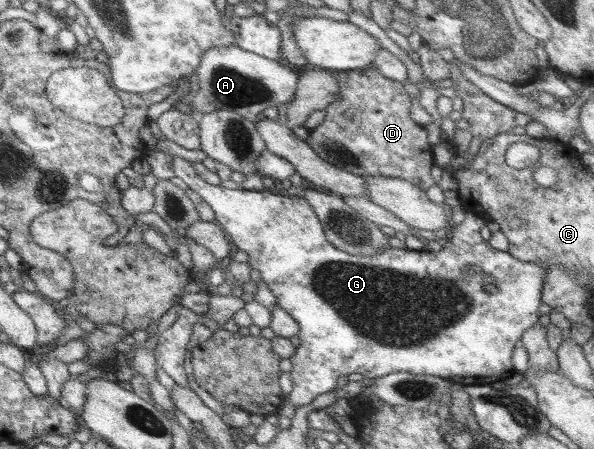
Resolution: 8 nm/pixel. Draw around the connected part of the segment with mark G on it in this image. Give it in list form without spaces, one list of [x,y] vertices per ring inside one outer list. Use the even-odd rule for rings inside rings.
[[[173,156],[174,176],[181,178],[189,190],[197,192],[199,198],[203,202],[207,202],[213,210],[214,223],[217,226],[221,226],[224,230],[227,240],[233,244],[235,252],[245,252],[247,254],[248,266],[257,270],[261,275],[261,281],[263,281],[269,290],[277,298],[277,307],[281,308],[286,314],[292,316],[297,322],[299,340],[301,345],[295,350],[295,354],[290,358],[292,362],[292,370],[290,371],[292,380],[293,391],[287,396],[289,403],[292,406],[307,407],[312,404],[312,401],[319,395],[325,394],[328,391],[333,391],[337,387],[337,380],[339,376],[348,376],[353,372],[361,374],[362,378],[381,378],[382,376],[395,373],[395,372],[407,372],[414,375],[429,375],[433,377],[439,377],[447,379],[449,381],[455,381],[460,378],[467,378],[467,384],[471,384],[471,380],[479,380],[479,378],[485,378],[487,380],[493,380],[493,382],[499,380],[505,380],[508,376],[515,373],[515,368],[511,364],[511,355],[513,355],[513,349],[519,346],[521,336],[529,328],[539,323],[539,306],[541,299],[541,292],[545,284],[546,271],[548,270],[548,264],[546,262],[520,262],[515,260],[511,254],[505,251],[493,250],[443,250],[439,249],[438,252],[428,252],[426,250],[407,250],[395,247],[385,248],[381,250],[380,254],[373,257],[359,257],[346,254],[345,251],[337,249],[331,242],[327,242],[325,238],[325,232],[323,232],[323,226],[317,218],[317,214],[313,212],[313,208],[309,206],[309,202],[304,197],[294,196],[281,196],[277,192],[274,194],[271,190],[267,191],[251,191],[246,189],[235,189],[228,191],[221,185],[213,186],[209,182],[205,182],[201,176],[197,176],[195,168],[193,168],[193,162],[188,161],[179,156]],[[473,266],[481,268],[483,270],[493,270],[491,274],[495,276],[495,284],[493,284],[493,278],[489,282],[483,282],[485,286],[483,288],[477,288],[477,286],[471,286],[471,282],[467,280],[467,274],[475,272]]]

